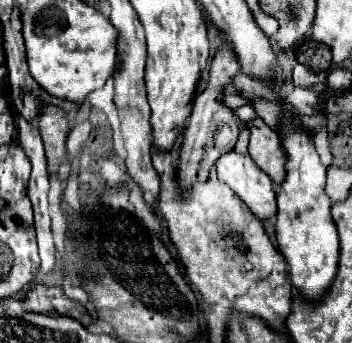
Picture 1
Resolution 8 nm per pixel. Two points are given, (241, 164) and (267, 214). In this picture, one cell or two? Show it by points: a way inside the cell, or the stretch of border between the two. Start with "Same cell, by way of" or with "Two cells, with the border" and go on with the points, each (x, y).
Same cell, by way of (246, 196)

